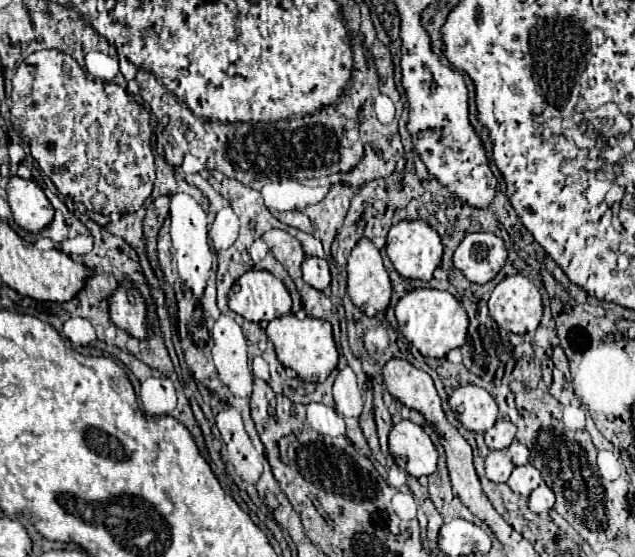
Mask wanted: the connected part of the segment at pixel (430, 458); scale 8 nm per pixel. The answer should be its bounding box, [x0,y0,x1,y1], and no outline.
[389,421,439,477]

